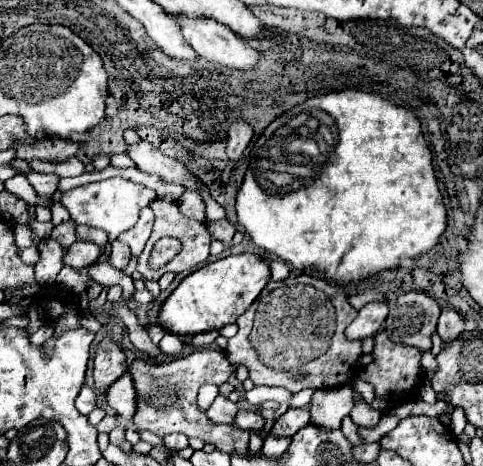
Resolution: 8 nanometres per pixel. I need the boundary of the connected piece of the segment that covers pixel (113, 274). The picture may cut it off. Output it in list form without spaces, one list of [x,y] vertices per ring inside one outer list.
[[[103,262],[103,264],[93,264],[91,266],[91,270],[89,270],[89,274],[91,274],[91,278],[95,280],[95,282],[99,282],[99,284],[121,284],[123,286],[123,292],[125,294],[133,294],[133,278],[129,276],[123,276],[121,272],[117,272],[115,268],[111,268],[107,262]]]

